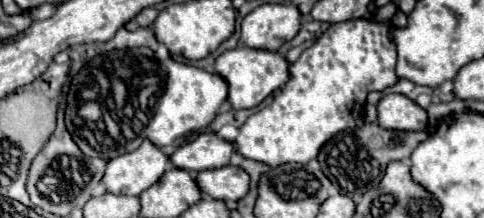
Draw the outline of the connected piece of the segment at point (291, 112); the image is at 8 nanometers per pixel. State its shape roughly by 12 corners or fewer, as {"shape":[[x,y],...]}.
{"shape":[[347,20],[239,128],[255,162],[307,164],[393,86],[389,24]]}

